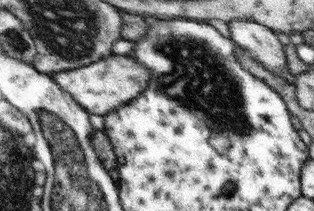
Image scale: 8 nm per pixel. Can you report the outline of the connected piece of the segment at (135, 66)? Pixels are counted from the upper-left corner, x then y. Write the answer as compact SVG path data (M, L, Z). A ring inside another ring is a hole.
M111 55L110 58L89 66L76 68L74 71L63 71L51 77L90 114L105 116L108 112L129 104L138 99L138 96L144 95L150 84L150 76L153 76L151 70L139 64L134 57Z

